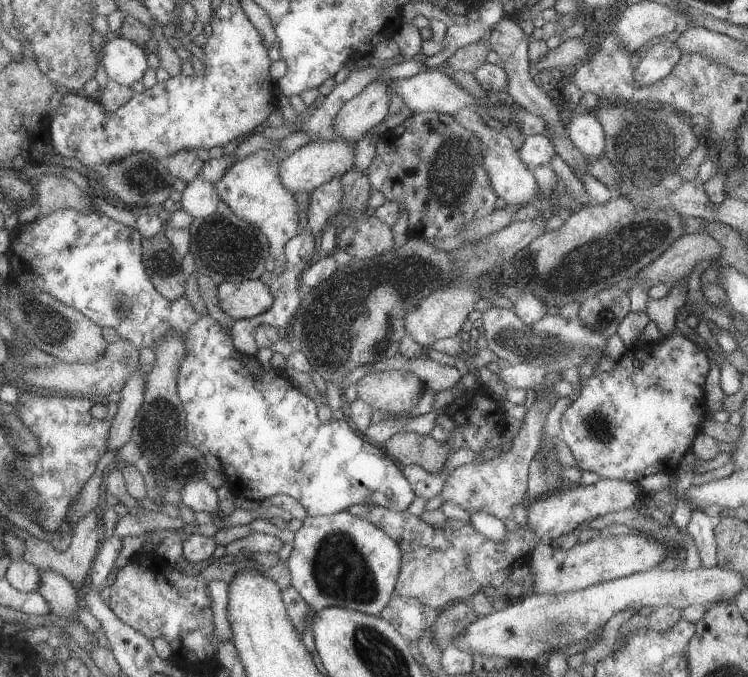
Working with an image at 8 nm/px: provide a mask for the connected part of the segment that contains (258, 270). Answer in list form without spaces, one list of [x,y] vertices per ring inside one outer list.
[[[220,202],[218,209],[214,214],[207,218],[194,218],[192,224],[187,228],[190,232],[190,253],[194,255],[195,270],[212,278],[218,286],[224,282],[240,283],[245,279],[260,279],[266,271],[266,260],[270,257],[270,244],[268,238],[262,234],[258,226],[254,226],[234,214],[226,202]]]

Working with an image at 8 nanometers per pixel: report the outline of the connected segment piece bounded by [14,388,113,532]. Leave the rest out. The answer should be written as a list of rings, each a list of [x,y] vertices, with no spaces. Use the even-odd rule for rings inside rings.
[[[18,388],[18,393],[16,414],[38,438],[40,450],[34,456],[18,453],[14,466],[30,482],[28,502],[42,512],[40,526],[44,532],[60,531],[66,528],[70,504],[76,501],[86,482],[96,472],[98,461],[108,451],[106,442],[113,420],[94,418],[90,409],[96,404],[96,399],[90,397],[35,393],[21,388]]]

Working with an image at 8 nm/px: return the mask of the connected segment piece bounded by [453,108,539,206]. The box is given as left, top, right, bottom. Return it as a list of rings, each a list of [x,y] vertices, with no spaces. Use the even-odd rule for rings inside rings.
[[[462,108],[460,112],[456,112],[453,118],[467,130],[472,130],[472,132],[482,140],[484,150],[484,152],[482,152],[482,154],[484,154],[482,166],[484,166],[484,170],[488,172],[488,178],[490,178],[491,183],[490,186],[494,188],[496,196],[502,198],[502,200],[512,206],[527,205],[531,201],[534,201],[534,196],[538,194],[538,182],[536,178],[534,178],[532,170],[528,169],[528,166],[520,160],[517,148],[511,142],[510,137],[507,136],[506,131],[493,131],[493,129],[486,124],[485,118],[481,118],[479,113],[466,110],[466,108]]]

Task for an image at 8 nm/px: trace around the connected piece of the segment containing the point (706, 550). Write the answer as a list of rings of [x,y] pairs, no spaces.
[[[692,509],[692,518],[690,518],[686,530],[694,537],[694,542],[702,560],[701,567],[717,567],[717,542],[714,536],[716,523],[717,521],[706,516],[703,510]]]

